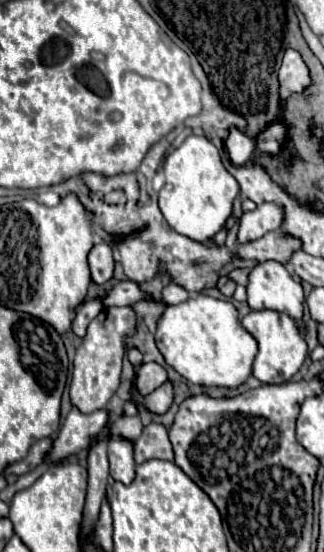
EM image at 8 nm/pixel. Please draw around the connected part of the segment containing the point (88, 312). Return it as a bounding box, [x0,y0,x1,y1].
[72,299,102,337]

